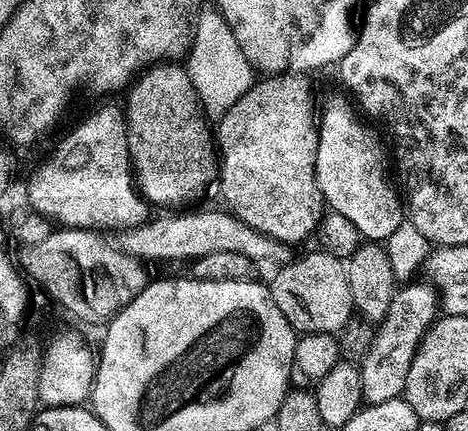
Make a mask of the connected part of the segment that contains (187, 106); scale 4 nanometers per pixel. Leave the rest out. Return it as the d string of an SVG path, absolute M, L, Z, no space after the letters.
M151 63L130 82L126 93L127 142L131 168L139 191L152 206L186 206L183 204L191 200L203 185L210 181L212 184L217 177L217 145L213 140L212 130L211 133L207 130L208 122L186 68L179 63Z

